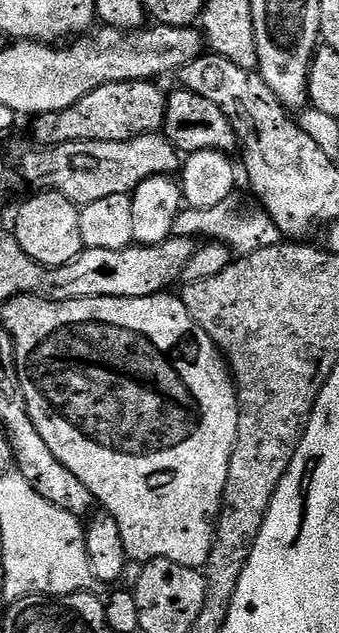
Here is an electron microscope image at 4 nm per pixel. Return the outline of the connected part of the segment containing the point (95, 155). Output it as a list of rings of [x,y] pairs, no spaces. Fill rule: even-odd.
[[[156,132],[137,136],[133,140],[105,140],[104,142],[62,142],[59,146],[35,148],[23,154],[23,178],[36,191],[60,194],[82,208],[104,196],[131,195],[145,180],[153,176],[171,176],[180,169],[181,155],[168,138]]]

